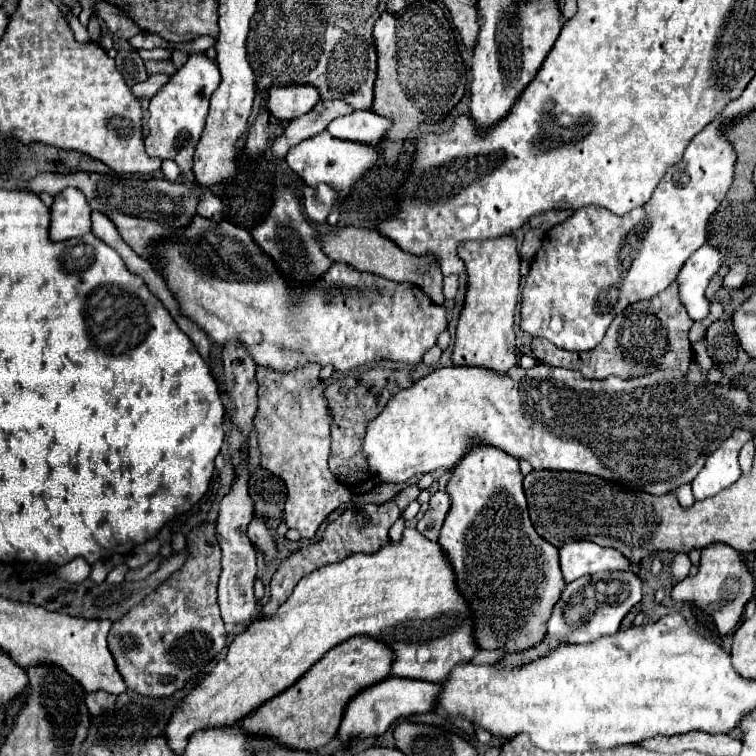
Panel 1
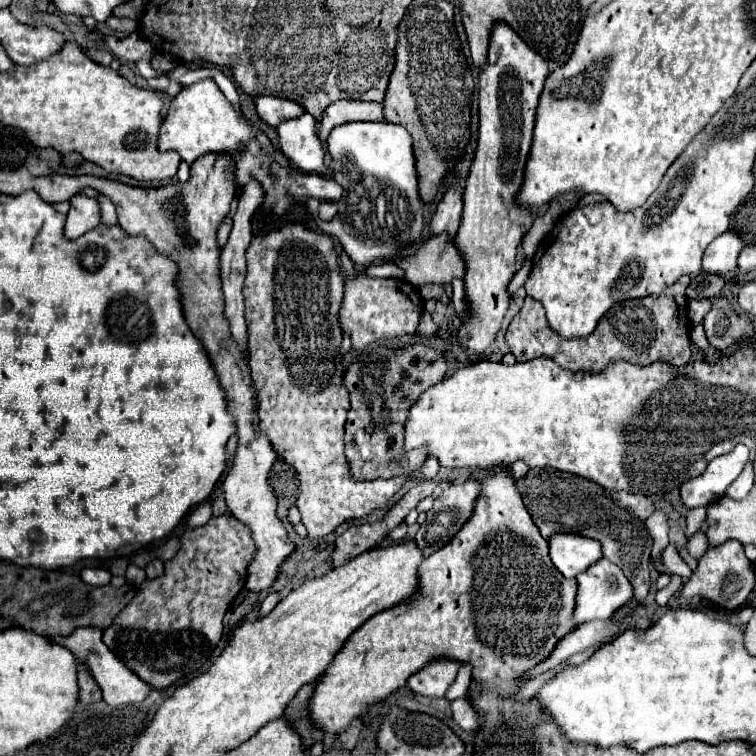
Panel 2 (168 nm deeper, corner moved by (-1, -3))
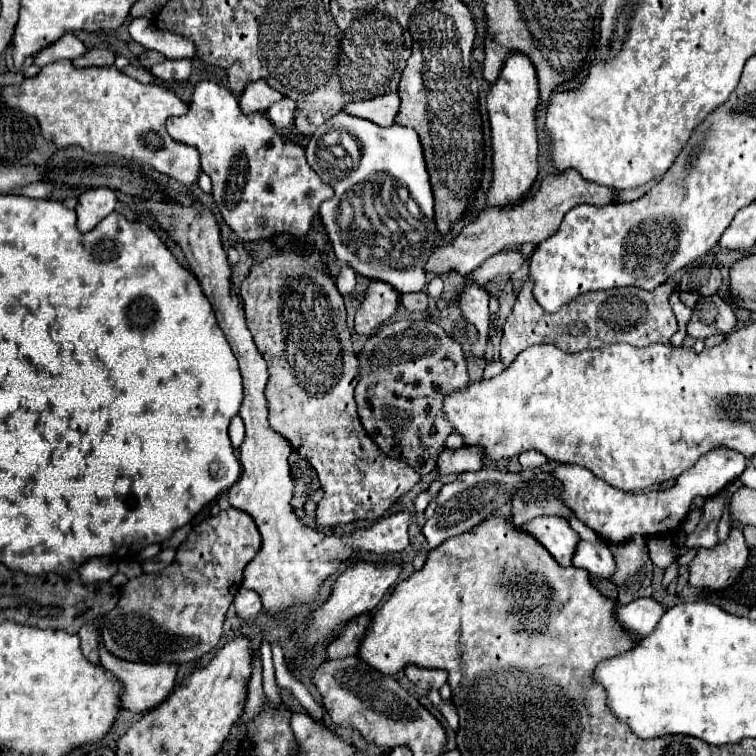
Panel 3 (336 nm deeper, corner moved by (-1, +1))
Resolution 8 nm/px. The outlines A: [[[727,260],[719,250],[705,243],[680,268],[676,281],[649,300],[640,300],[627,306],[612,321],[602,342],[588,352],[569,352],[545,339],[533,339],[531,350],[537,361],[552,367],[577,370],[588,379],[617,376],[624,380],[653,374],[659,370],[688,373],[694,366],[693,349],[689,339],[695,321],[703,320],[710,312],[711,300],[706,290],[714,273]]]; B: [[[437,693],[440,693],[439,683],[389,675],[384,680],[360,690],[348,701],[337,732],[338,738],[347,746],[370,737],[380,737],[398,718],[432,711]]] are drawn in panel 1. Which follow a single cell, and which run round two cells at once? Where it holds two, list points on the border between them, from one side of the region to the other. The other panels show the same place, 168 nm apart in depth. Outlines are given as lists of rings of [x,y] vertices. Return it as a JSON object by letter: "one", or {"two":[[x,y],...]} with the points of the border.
{"A":{"two":[[676,281],[679,299],[687,313],[695,320]]},"B":"one"}

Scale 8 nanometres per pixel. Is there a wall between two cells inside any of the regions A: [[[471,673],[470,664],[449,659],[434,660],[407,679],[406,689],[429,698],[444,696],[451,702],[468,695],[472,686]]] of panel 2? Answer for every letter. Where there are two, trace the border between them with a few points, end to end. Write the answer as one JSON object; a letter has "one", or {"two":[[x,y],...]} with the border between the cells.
{"A":{"two":[[462,664],[457,669],[455,677],[444,695]]}}

